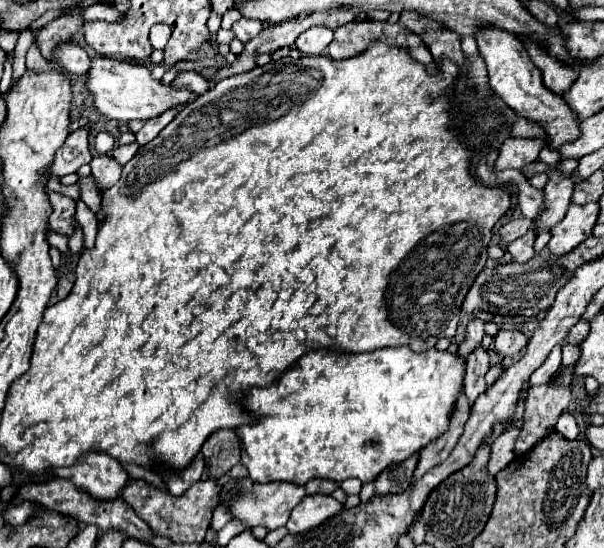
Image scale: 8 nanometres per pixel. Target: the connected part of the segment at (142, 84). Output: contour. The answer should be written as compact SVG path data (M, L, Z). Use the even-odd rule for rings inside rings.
M108 55L94 57L90 61L90 69L86 73L86 89L94 95L94 107L108 119L116 119L128 123L132 119L152 119L162 115L162 111L184 105L190 99L190 91L176 91L170 85L162 85L160 81L150 77L150 69L136 61L114 59Z

